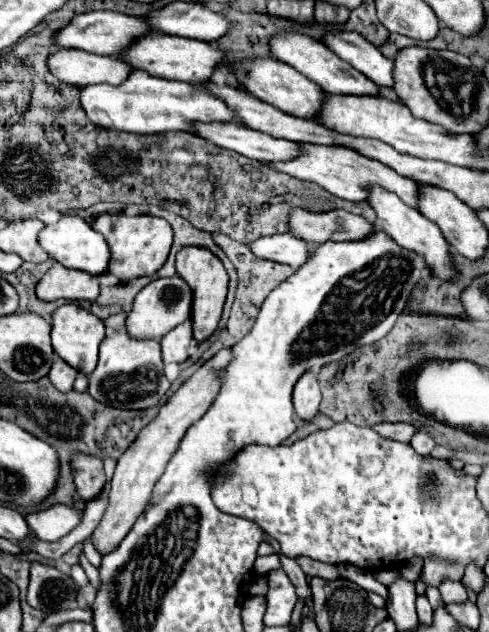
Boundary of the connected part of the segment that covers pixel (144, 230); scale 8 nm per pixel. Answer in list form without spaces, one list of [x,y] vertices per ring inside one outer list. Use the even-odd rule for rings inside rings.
[[[101,214],[93,222],[93,230],[105,236],[111,248],[109,272],[115,274],[121,282],[155,274],[165,264],[171,250],[171,242],[173,242],[173,230],[163,218],[157,218],[157,216]]]

